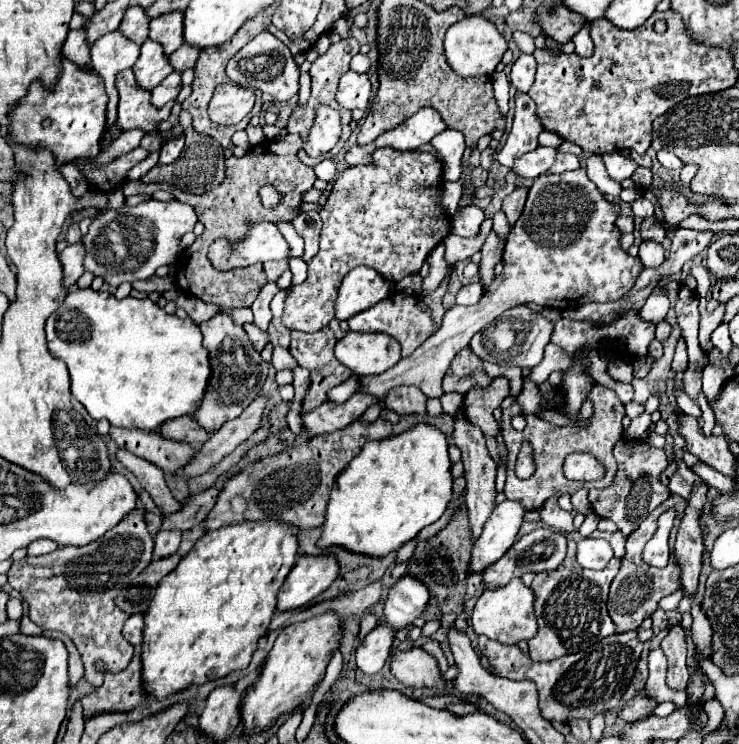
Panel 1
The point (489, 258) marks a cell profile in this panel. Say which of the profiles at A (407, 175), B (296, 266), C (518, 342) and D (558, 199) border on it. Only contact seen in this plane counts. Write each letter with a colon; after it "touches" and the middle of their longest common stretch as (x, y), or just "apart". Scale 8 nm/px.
A: apart
B: apart
C: apart
D: touches (503, 250)

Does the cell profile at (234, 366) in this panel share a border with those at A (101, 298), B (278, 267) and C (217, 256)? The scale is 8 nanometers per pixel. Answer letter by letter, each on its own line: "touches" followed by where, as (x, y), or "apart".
A: touches (210, 366)
B: apart
C: apart

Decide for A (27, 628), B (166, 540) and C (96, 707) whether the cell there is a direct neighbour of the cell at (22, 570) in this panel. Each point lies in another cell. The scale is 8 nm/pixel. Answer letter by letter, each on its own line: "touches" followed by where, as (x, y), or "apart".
A: touches (29, 618)
B: touches (153, 548)
C: touches (115, 672)

